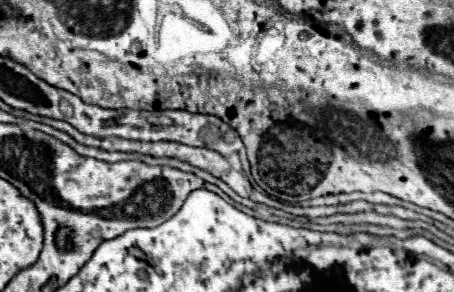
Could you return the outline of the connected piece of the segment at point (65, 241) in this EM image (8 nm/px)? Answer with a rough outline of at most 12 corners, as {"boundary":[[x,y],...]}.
{"boundary":[[58,228],[54,238],[56,246],[66,252],[74,250],[72,230]]}

